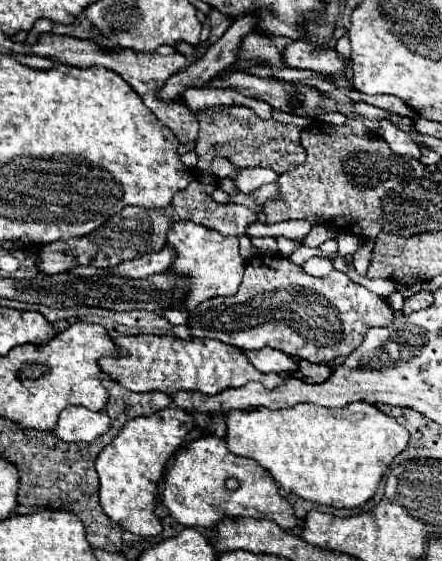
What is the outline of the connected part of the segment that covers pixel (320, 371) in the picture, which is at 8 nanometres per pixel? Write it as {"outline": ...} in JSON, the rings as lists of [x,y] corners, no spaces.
{"outline":[[[298,361],[298,365],[300,365],[300,369],[292,375],[298,375],[308,383],[322,383],[332,375],[330,367],[326,367],[326,365],[314,365],[314,363],[308,363],[308,361]]]}

